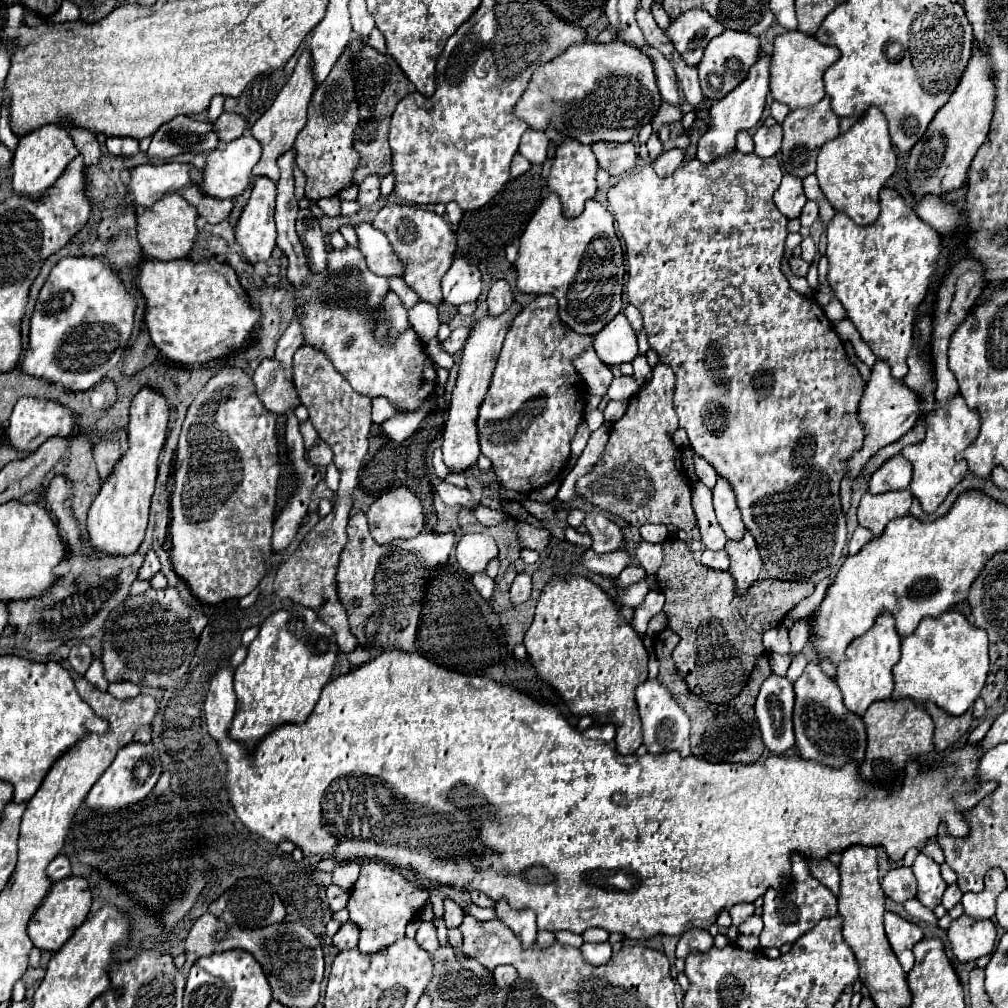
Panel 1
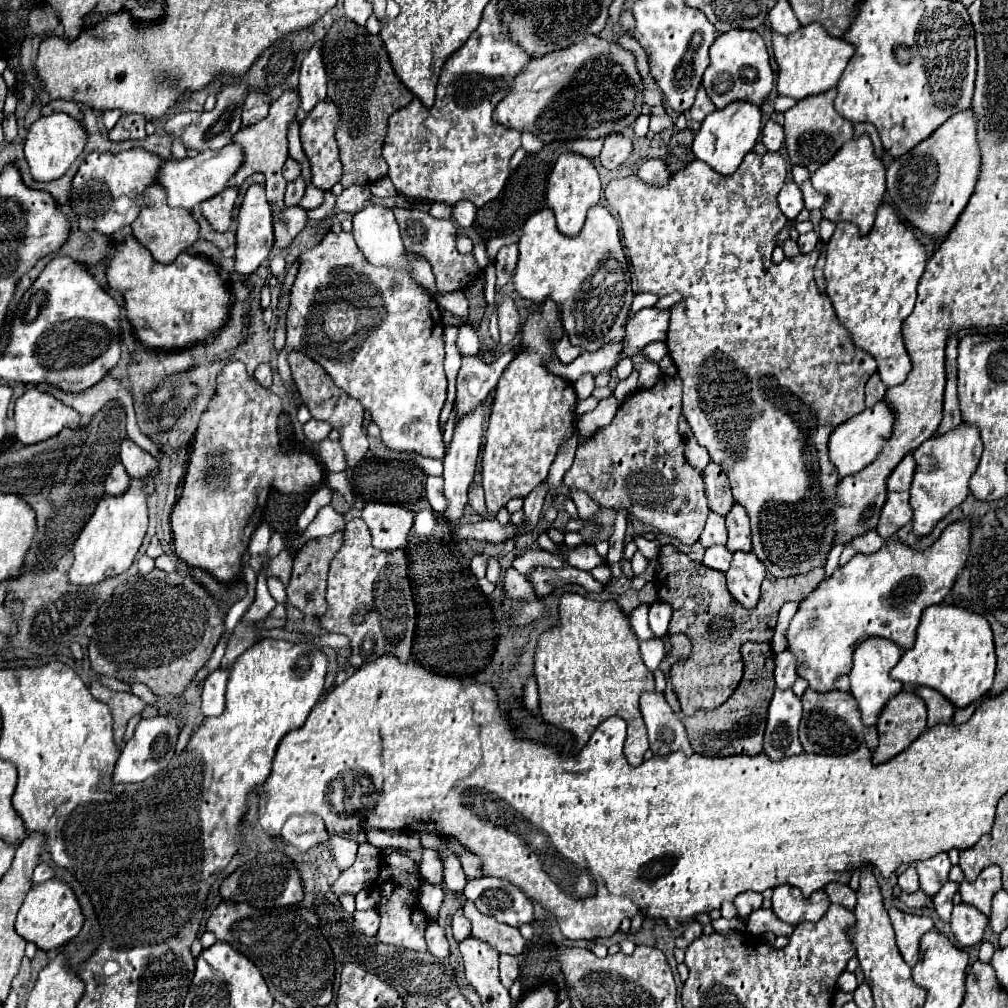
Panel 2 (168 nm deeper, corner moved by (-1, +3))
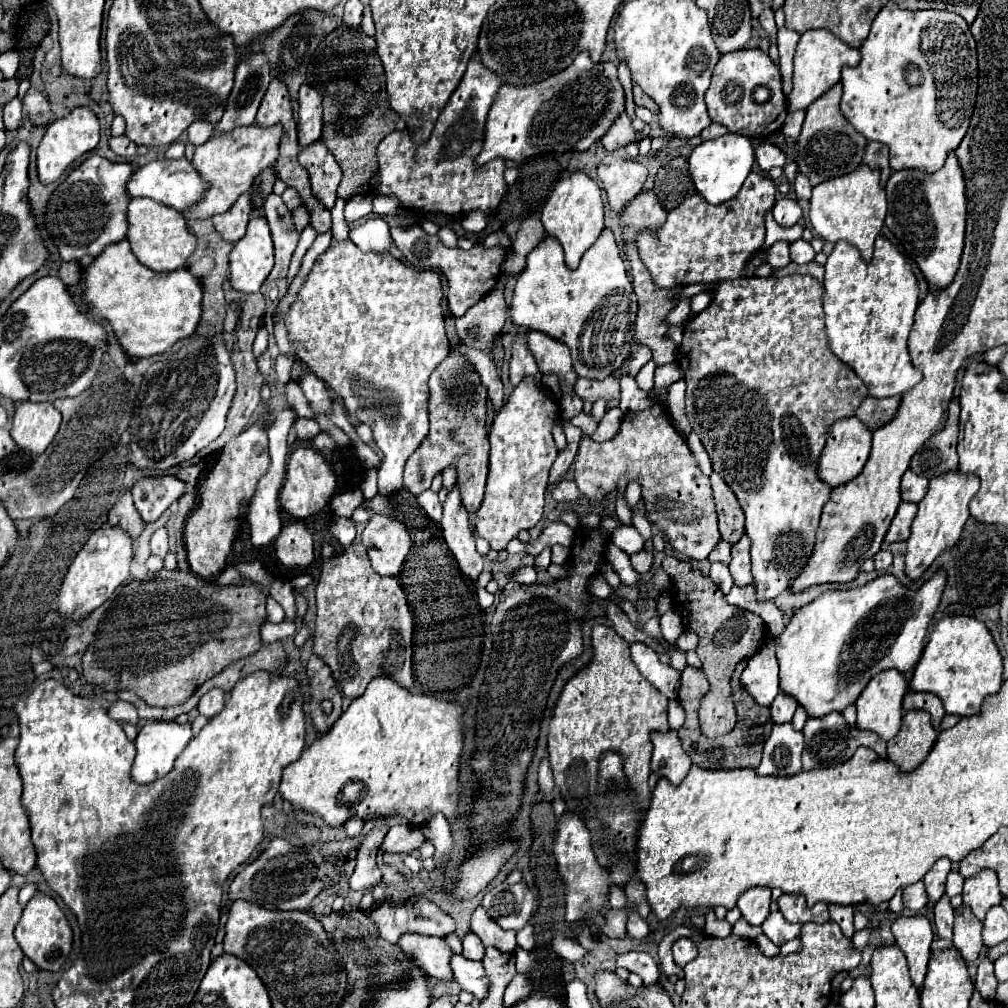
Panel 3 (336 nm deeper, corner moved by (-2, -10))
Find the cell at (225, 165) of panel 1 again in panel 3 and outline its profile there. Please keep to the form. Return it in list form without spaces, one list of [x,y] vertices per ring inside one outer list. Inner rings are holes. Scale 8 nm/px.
[[[162,159],[152,161],[144,167],[138,167],[126,185],[130,197],[150,197],[158,203],[164,203],[166,207],[172,207],[180,213],[192,209],[208,191],[208,183],[202,179],[202,175],[192,167],[188,159]]]

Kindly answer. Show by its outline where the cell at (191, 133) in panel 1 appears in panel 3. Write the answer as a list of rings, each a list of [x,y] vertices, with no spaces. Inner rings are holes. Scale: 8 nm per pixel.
[[[262,53],[242,61],[236,69],[234,87],[228,95],[224,115],[218,121],[214,135],[230,133],[236,127],[254,125],[258,105],[260,105],[270,81],[272,81],[270,67],[266,67],[266,59]]]

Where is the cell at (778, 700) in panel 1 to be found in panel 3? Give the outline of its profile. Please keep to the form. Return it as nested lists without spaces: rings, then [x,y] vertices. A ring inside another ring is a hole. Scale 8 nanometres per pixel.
[[[776,723],[768,741],[764,743],[762,763],[758,775],[794,775],[802,771],[800,753],[804,749],[804,735],[788,723]]]

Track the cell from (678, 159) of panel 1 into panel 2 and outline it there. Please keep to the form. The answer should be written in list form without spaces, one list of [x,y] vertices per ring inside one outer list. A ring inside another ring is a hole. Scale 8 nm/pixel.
[[[651,158],[651,160],[645,160],[639,170],[637,170],[637,176],[649,184],[649,186],[665,186],[669,182],[669,172],[667,172],[667,166],[663,160],[659,158]]]

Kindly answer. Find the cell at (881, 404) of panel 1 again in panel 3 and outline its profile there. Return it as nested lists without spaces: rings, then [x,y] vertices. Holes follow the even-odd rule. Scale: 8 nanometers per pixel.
[[[858,419],[838,421],[830,429],[830,439],[820,455],[820,475],[830,487],[838,487],[856,479],[872,449],[872,431]]]

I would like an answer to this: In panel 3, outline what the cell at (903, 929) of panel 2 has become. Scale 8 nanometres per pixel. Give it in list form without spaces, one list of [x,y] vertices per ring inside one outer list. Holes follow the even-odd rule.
[[[924,915],[898,917],[892,923],[892,933],[894,933],[896,945],[906,955],[910,979],[920,989],[924,983],[926,967],[928,967],[930,943],[934,939],[934,931],[932,931],[930,921]]]

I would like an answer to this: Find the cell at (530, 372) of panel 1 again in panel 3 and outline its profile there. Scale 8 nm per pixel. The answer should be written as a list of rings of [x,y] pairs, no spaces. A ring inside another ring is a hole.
[[[524,377],[500,407],[488,433],[490,465],[488,485],[482,507],[476,513],[476,535],[486,539],[492,549],[506,549],[512,537],[522,529],[534,527],[544,509],[544,489],[548,471],[558,457],[558,447],[552,439],[552,429],[560,419],[560,401],[552,391],[546,391],[534,377]]]

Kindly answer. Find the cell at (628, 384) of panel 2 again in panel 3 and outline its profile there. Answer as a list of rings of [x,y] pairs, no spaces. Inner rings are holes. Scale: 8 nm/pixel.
[[[648,361],[648,363],[638,371],[638,375],[636,375],[636,383],[638,383],[638,387],[640,387],[640,389],[646,389],[646,391],[650,391],[650,389],[652,389],[656,367],[658,367],[658,365],[656,365],[656,361]]]

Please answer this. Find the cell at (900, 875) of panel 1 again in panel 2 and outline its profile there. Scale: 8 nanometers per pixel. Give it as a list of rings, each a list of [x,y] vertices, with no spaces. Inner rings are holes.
[[[909,866],[909,868],[899,876],[897,882],[899,882],[899,888],[901,888],[903,892],[907,892],[907,894],[913,894],[913,892],[919,890],[919,878],[917,878],[917,872],[915,872],[913,866]]]

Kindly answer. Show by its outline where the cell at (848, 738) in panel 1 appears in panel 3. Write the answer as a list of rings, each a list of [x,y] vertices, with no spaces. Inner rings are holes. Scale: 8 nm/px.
[[[828,713],[824,717],[808,717],[804,727],[804,751],[802,751],[802,765],[804,769],[816,769],[816,767],[832,767],[838,763],[848,761],[854,751],[864,745],[874,749],[882,759],[886,757],[886,743],[882,739],[876,739],[872,731],[862,731],[858,727],[852,727],[844,721],[842,713]]]

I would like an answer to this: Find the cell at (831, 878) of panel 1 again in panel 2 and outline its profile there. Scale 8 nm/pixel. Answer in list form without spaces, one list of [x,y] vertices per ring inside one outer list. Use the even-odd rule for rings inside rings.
[[[827,884],[825,886],[825,892],[827,892],[827,896],[829,896],[829,900],[833,904],[841,904],[847,910],[853,910],[853,906],[857,904],[857,896],[855,896],[855,892],[849,886],[843,886],[843,884]]]

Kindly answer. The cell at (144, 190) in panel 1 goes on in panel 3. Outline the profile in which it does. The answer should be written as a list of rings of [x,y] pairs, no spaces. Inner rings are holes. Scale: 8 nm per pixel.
[[[92,153],[80,167],[70,173],[64,183],[60,183],[48,201],[46,225],[64,261],[98,257],[108,245],[126,239],[126,209],[130,203],[126,185],[132,175],[134,167],[130,163],[110,163],[108,159]]]

